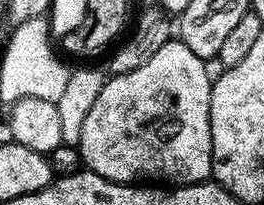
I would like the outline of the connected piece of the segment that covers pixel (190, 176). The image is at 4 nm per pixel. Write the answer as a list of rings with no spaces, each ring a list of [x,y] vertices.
[[[178,40],[161,44],[161,49],[153,52],[153,56],[149,56],[149,60],[141,64],[141,68],[133,68],[133,72],[108,77],[107,83],[101,88],[101,96],[97,96],[89,116],[85,116],[85,128],[81,128],[78,147],[79,154],[83,157],[83,166],[95,174],[105,176],[111,182],[188,186],[194,182],[208,181],[211,178],[211,83],[205,72],[204,59],[193,56],[193,52],[189,52],[189,48],[185,48],[185,44]]]

